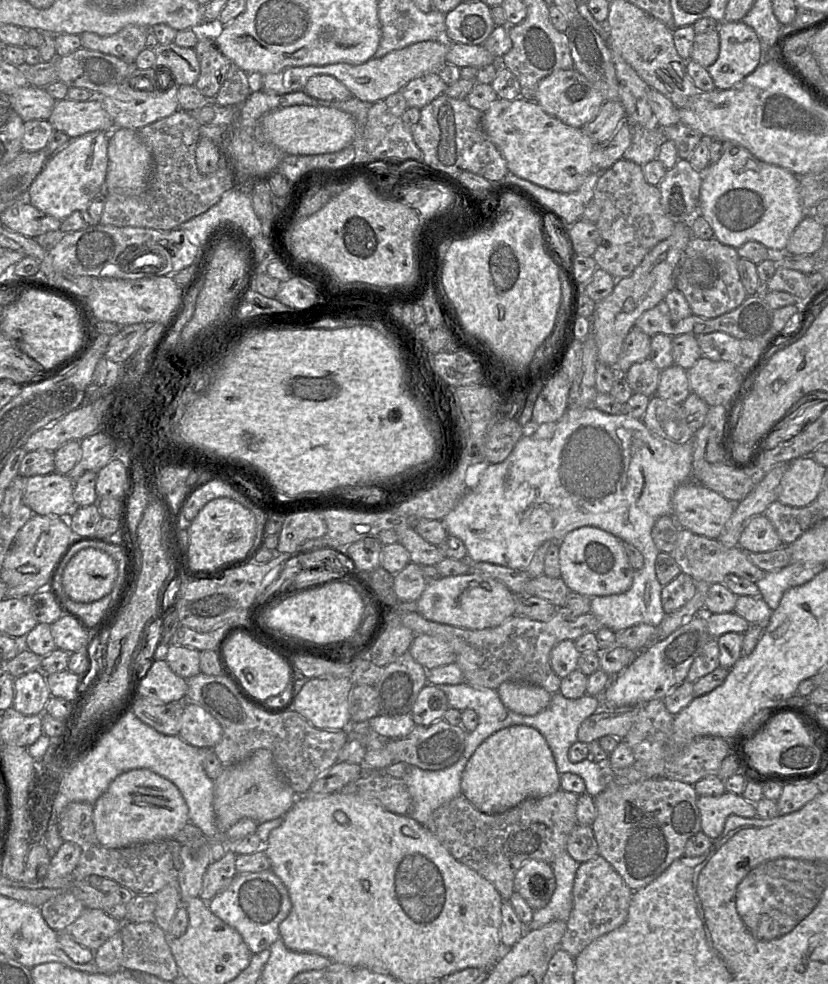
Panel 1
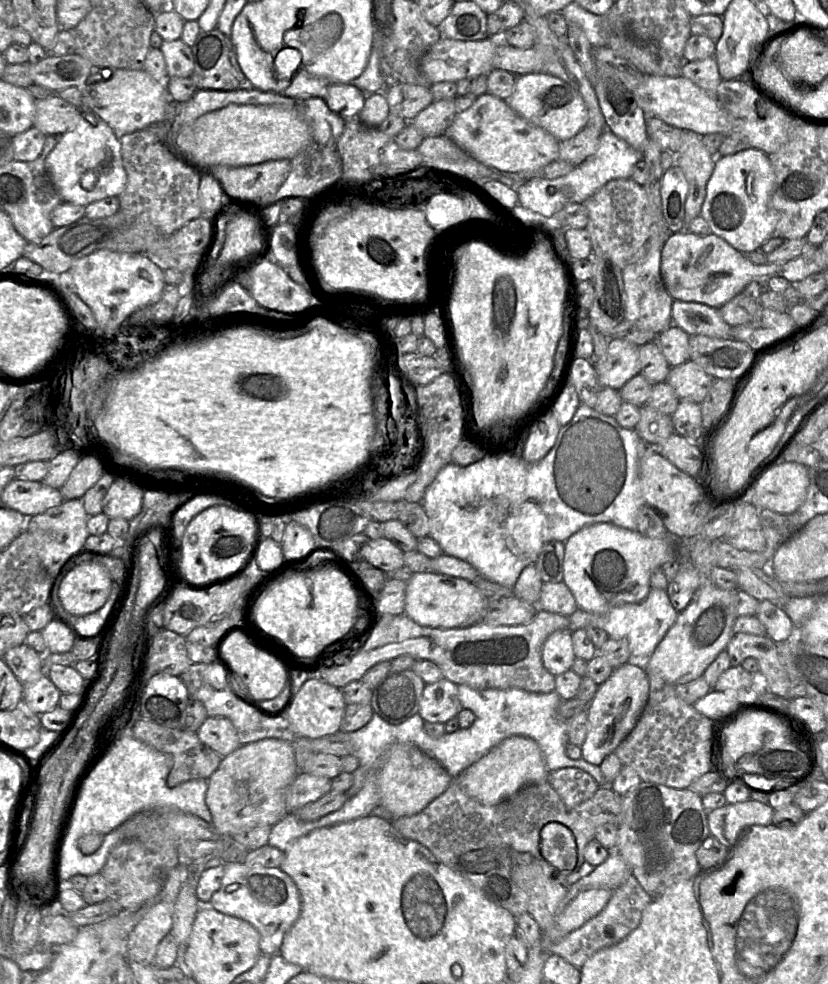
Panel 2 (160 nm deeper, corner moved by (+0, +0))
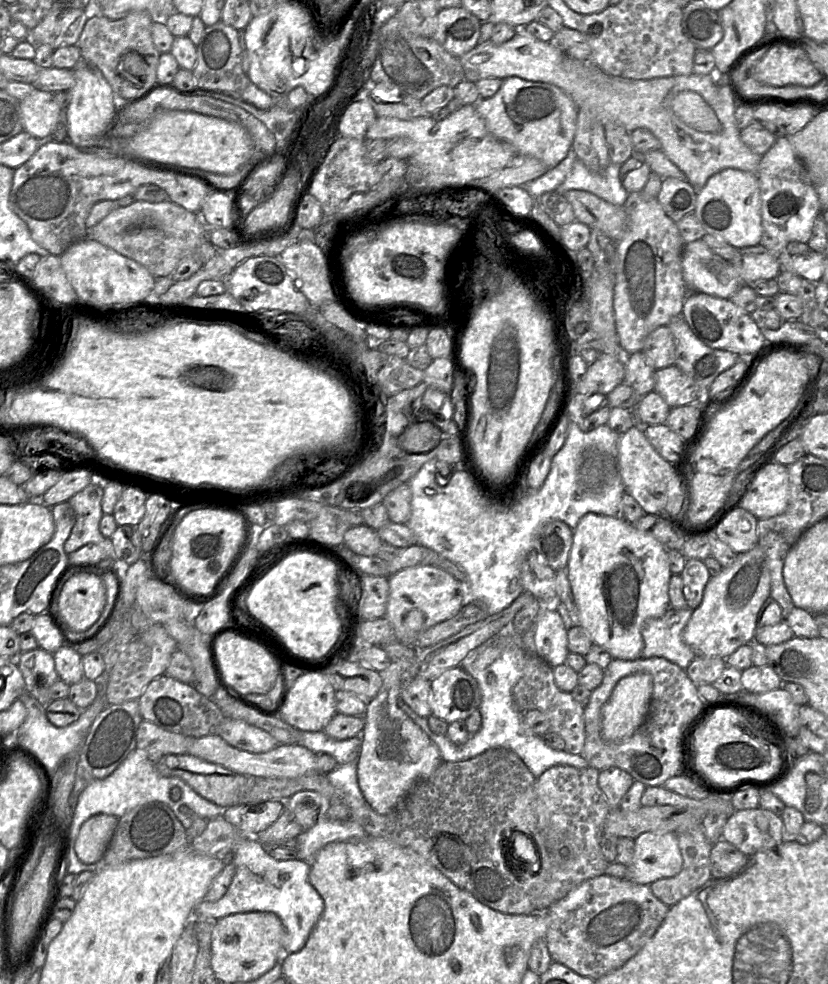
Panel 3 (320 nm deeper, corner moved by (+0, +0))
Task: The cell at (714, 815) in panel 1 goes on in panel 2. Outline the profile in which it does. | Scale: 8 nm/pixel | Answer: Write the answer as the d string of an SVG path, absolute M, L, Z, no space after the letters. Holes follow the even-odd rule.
M751 799L734 804L726 803L707 813L710 835L725 847L731 848L744 829L753 825L772 824L773 813L774 809L768 804Z

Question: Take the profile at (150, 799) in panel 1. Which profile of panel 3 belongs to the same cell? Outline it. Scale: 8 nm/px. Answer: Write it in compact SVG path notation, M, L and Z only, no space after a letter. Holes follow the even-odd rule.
M255 837L242 838L232 854L231 861L228 862L232 862L235 866L235 874L228 891L218 901L208 901L205 899L201 901L195 907L190 923L194 924L198 917L220 919L238 913L273 912L281 919L286 930L282 958L284 954L301 950L324 910L323 898L309 881L311 863L299 859L276 860L270 855L269 848Z

